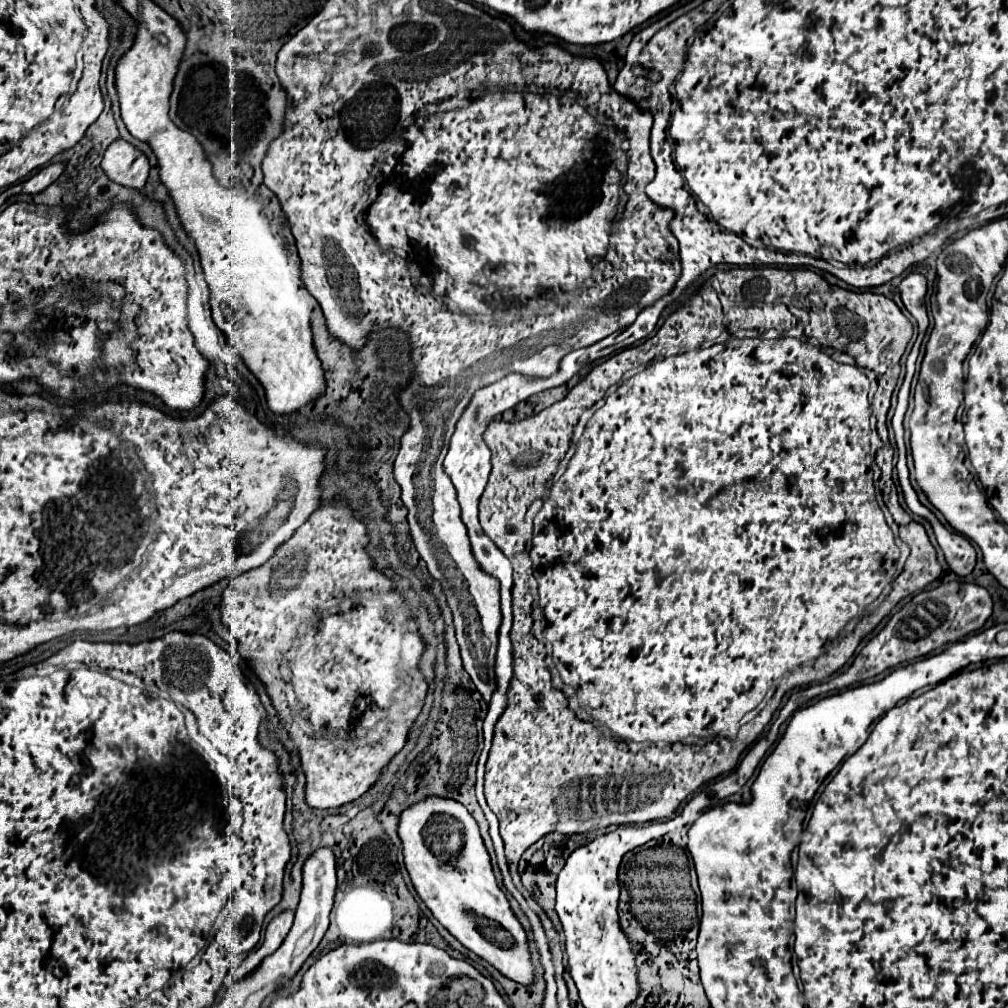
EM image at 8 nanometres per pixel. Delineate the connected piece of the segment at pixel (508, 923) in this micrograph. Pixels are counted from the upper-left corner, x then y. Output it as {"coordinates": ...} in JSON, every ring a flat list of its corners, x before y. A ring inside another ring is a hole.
{"coordinates":[[423,799,421,803,415,803,413,807,405,809,401,813,401,821,399,821,399,829,397,829,401,841,403,841,403,855,405,855,405,867,411,875,411,881,415,885,415,891,419,893,419,897,423,899,423,903,431,909,431,913,435,915,435,919,469,951,477,953,483,961,487,961,489,965,493,965,501,975,505,975,507,979,521,983,525,987,535,983,535,967,531,963,531,953,529,953,529,943,527,943,527,933,521,927,519,919,515,917,515,913,509,907,509,901,505,897,505,893,499,889,493,867,491,867,491,859,489,853,483,845,483,839,479,835,479,827,475,823,475,819,465,811,465,807,461,807,461,803,453,801,453,799],[481,921,487,921,485,925,499,925,503,927,507,933,513,935,515,945,513,947,501,947,495,945,491,941,485,939,485,935,481,933,485,929,485,925]]}

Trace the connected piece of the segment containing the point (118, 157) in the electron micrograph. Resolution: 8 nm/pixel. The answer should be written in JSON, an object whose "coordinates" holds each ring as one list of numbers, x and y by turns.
{"coordinates":[[117,139,113,145,109,145,101,167,111,181,135,191,143,189,149,175,147,157,123,139]]}

